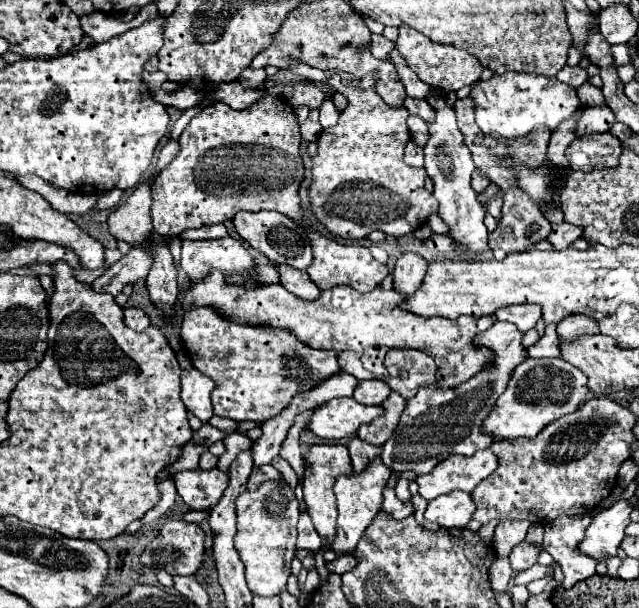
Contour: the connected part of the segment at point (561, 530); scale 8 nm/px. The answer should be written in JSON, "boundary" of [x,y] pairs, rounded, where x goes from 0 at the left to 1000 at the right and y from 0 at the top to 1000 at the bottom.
{"boundary":[[[905,847],[905,850],[876,850],[864,860],[851,863],[851,890],[848,903],[858,906],[867,923],[876,926],[883,939],[879,965],[895,965],[898,959],[926,949],[933,942],[933,919],[923,913],[914,913],[905,903],[908,887],[914,887],[914,873],[923,863],[923,847]]]}

